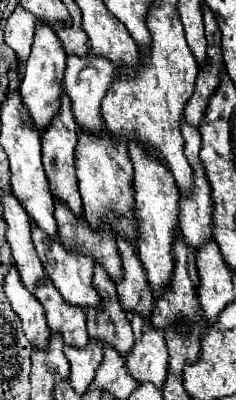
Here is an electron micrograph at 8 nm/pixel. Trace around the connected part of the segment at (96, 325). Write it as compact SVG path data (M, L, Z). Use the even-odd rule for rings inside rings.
M96 263L94 265L94 289L100 295L100 305L86 309L88 333L92 339L100 339L104 345L112 345L124 357L128 357L134 345L134 335L124 307L118 301L116 285L108 273Z

